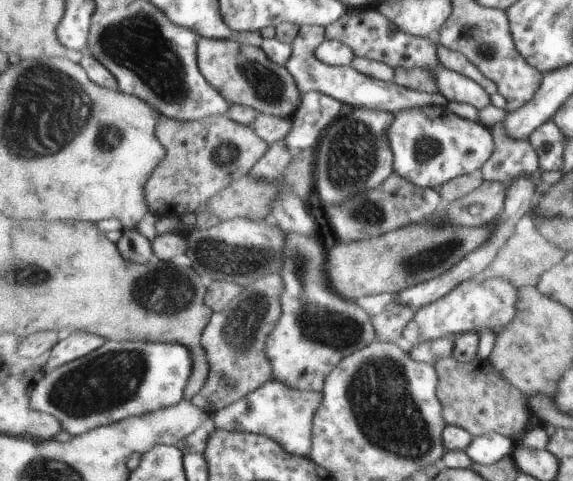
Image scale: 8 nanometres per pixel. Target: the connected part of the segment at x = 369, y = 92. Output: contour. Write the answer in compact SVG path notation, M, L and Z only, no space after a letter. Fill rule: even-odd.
M300 25L299 32L292 42L292 55L286 68L298 83L299 91L305 95L311 91L321 91L330 97L353 108L370 108L397 114L407 109L423 109L423 107L446 108L446 100L436 93L423 93L415 89L407 89L392 82L385 82L364 75L352 66L331 66L318 59L316 52L326 38L327 29L319 25Z

